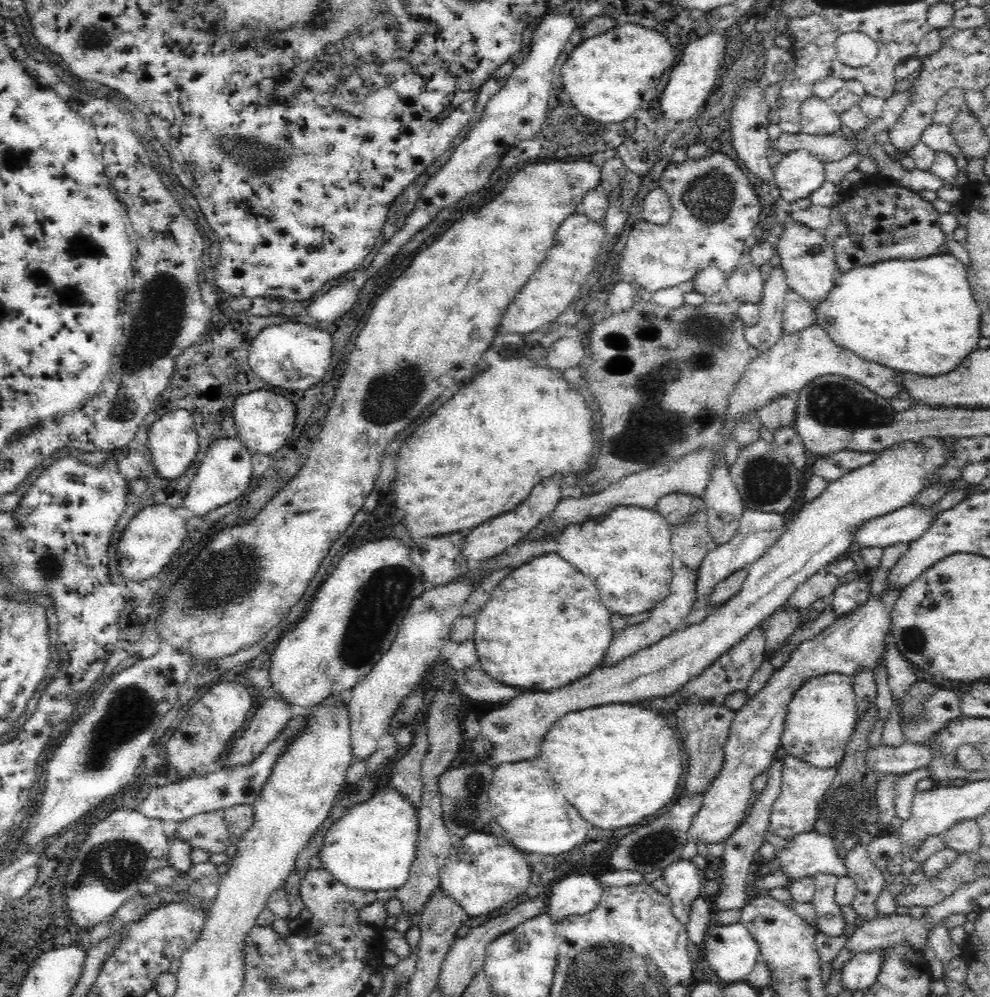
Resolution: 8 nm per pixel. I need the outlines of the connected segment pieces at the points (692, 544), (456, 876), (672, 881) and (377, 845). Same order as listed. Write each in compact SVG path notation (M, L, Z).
M684 491L669 492L657 500L654 510L658 511L669 525L674 554L678 555L688 568L698 570L702 559L714 548L708 529L707 510L702 497Z
M472 832L455 840L450 856L440 872L439 887L458 905L462 913L470 917L484 916L492 910L518 898L530 886L532 870L526 862L526 854L510 848L502 837L492 833Z
M681 859L668 866L662 874L668 886L672 913L685 926L694 902L701 897L702 872L692 861Z
M394 787L348 809L329 829L319 851L322 868L348 888L373 892L401 888L410 877L418 842L419 809Z

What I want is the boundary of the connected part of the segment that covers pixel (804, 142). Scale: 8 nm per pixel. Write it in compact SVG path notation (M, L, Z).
M802 131L798 134L783 132L777 139L768 138L767 143L783 153L798 149L810 151L823 162L844 160L853 150L853 140L846 140L841 132L828 136L814 136Z

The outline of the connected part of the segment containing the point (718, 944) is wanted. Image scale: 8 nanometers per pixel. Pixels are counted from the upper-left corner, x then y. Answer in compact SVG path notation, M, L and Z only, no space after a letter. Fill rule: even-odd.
M740 921L718 925L705 937L706 958L720 980L745 981L761 958L758 942Z

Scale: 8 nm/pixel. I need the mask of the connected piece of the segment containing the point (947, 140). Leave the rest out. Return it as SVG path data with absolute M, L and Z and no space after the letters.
M932 123L924 132L920 141L926 143L932 150L937 153L944 153L951 156L958 165L959 172L967 177L968 165L967 158L962 153L962 149L956 143L952 135L951 127L946 124Z

